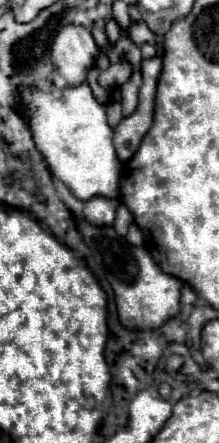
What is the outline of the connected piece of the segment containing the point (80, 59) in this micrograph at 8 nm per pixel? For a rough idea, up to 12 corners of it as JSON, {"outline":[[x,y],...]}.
{"outline":[[66,25],[52,61],[68,85],[82,85],[98,51],[86,27]]}

